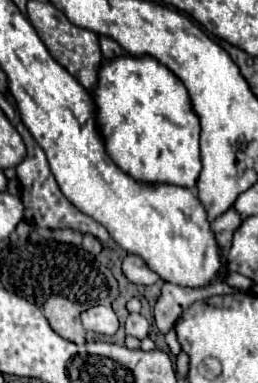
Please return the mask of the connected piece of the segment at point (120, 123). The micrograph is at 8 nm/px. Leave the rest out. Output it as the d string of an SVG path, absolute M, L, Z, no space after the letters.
M131 55L105 61L93 99L97 103L95 113L109 157L127 175L133 175L133 179L149 179L149 183L173 183L187 189L197 185L201 173L199 119L185 85L165 65L153 57Z

